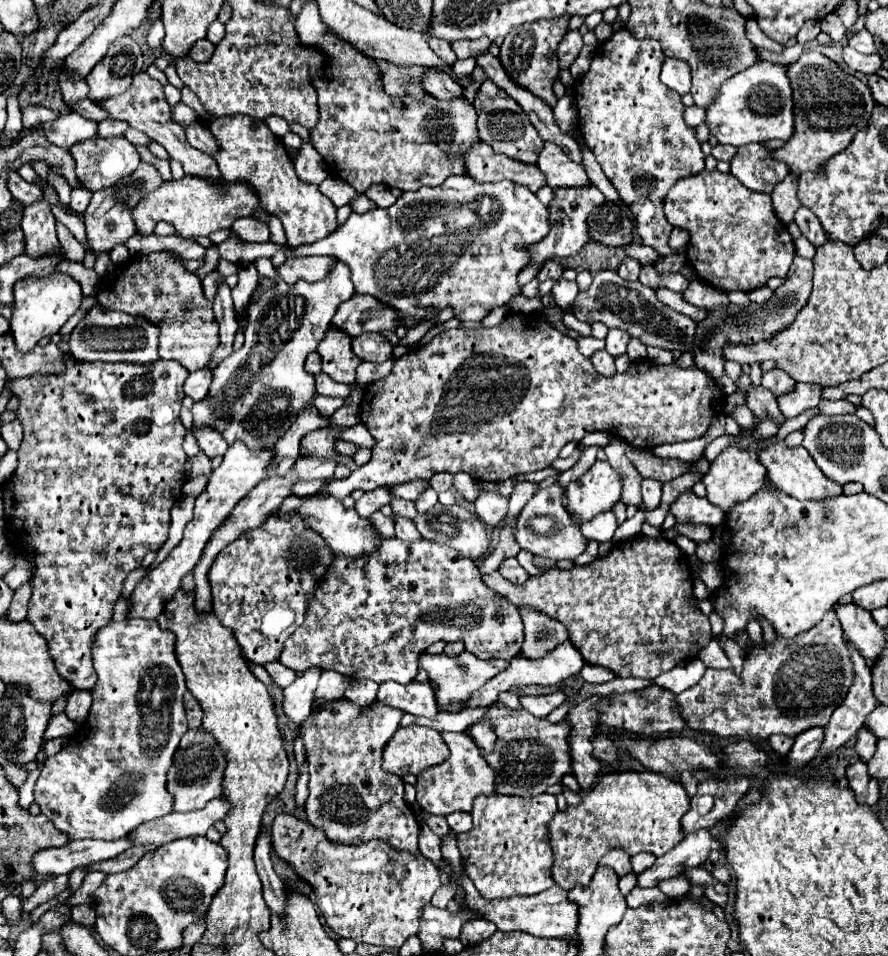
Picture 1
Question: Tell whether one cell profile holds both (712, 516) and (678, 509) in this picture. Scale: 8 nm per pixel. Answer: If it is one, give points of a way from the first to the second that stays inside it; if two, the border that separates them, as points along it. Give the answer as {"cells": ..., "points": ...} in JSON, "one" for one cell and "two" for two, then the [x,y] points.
{"cells":"one","points":[[715,514],[710,509],[686,505]]}

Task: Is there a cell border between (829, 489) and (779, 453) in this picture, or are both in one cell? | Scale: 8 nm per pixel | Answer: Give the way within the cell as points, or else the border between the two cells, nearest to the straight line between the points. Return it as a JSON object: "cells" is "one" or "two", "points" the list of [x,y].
{"cells":"one","points":[[827,493],[799,478]]}

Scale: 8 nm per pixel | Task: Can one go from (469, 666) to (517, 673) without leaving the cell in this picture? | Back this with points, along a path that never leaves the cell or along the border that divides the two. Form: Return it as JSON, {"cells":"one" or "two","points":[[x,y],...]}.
{"cells":"two","points":[[472,695],[477,689],[484,687],[488,680],[493,680],[496,676],[500,675],[500,672],[508,669],[510,661]]}

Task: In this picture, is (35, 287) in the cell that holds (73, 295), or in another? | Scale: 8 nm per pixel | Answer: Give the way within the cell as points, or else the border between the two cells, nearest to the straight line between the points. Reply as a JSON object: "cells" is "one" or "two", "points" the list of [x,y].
{"cells":"one","points":[[35,286]]}

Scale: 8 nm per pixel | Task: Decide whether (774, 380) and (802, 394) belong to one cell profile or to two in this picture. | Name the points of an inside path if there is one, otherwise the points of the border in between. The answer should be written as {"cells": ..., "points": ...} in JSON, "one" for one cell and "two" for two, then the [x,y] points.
{"cells":"two","points":[[777,397],[784,395],[788,392],[792,392],[793,385],[796,385],[796,382]]}

